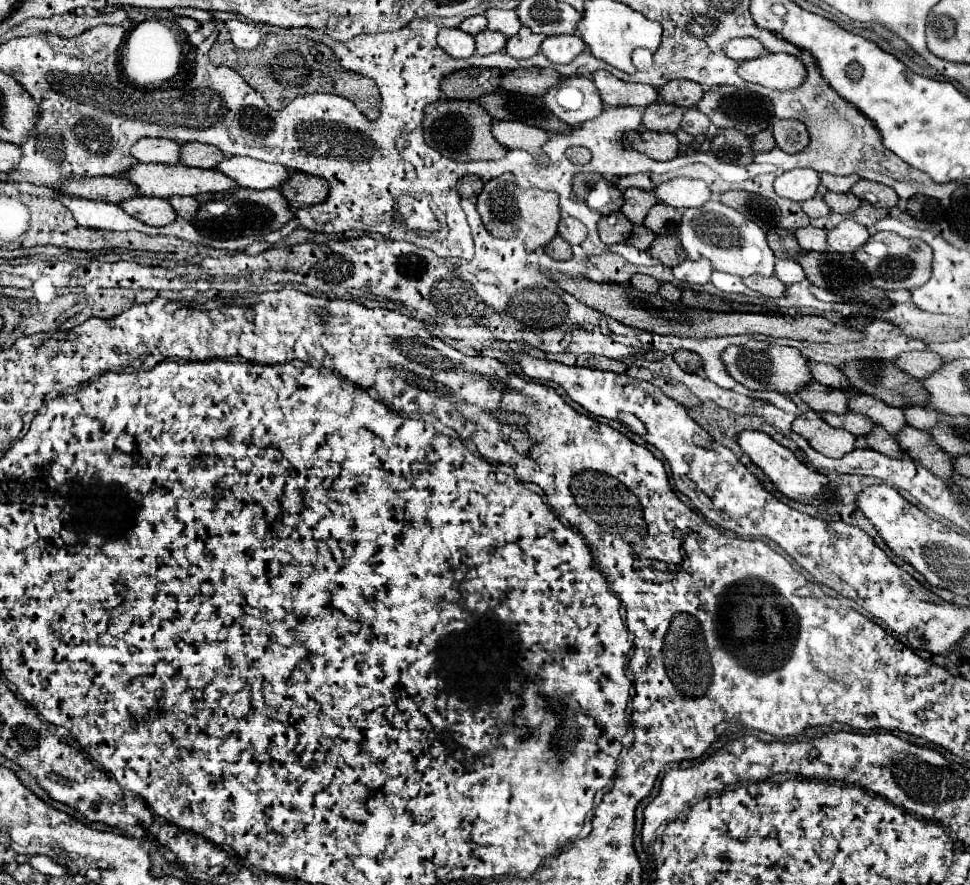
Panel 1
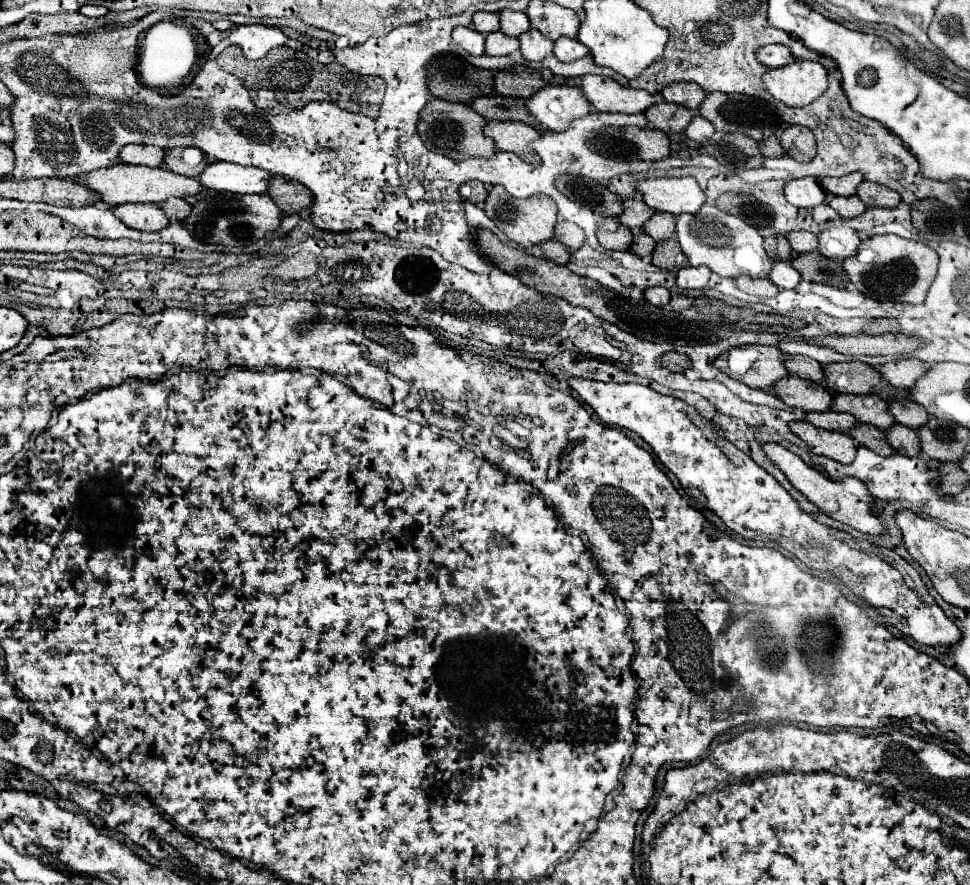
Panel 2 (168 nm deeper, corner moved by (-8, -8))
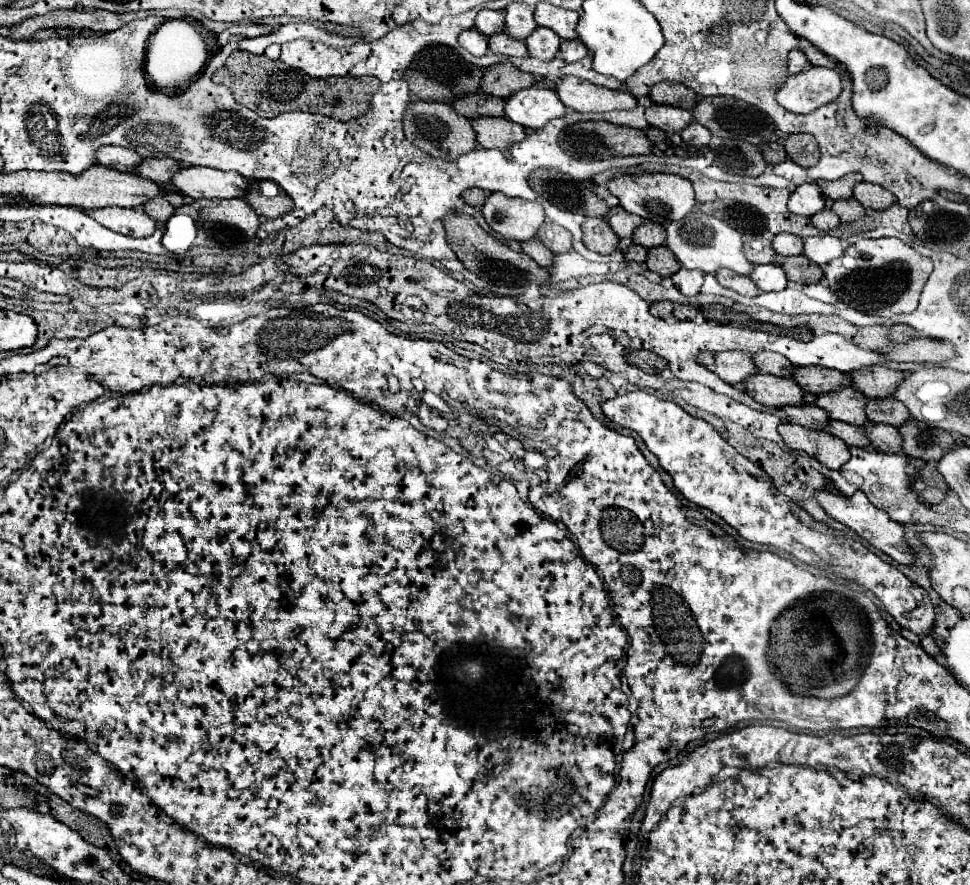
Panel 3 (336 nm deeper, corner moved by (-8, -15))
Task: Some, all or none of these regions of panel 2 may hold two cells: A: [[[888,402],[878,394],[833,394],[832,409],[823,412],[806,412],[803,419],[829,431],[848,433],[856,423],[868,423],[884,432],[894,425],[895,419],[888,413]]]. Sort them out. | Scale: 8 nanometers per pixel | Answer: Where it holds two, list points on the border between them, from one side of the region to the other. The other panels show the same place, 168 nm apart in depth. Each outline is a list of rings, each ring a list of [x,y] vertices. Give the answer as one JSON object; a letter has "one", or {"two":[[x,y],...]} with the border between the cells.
{"A":{"two":[[832,408],[848,412],[857,422]]}}

